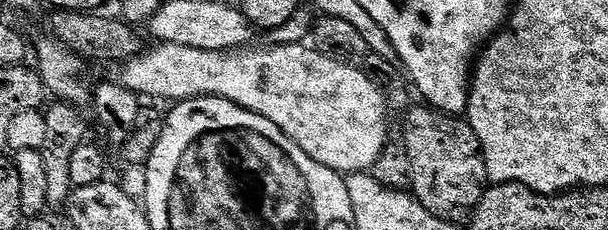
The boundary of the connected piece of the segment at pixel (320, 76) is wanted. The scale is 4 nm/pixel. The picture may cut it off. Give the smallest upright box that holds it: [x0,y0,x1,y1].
[119,43,389,173]

